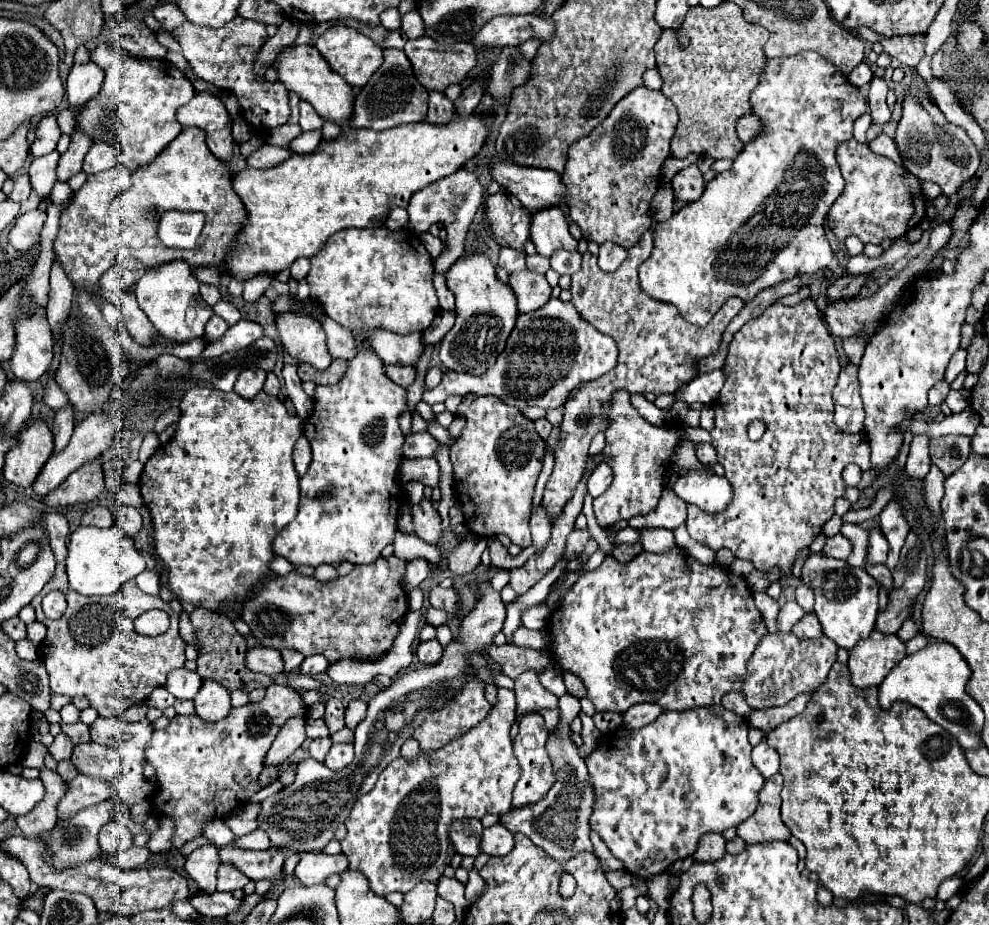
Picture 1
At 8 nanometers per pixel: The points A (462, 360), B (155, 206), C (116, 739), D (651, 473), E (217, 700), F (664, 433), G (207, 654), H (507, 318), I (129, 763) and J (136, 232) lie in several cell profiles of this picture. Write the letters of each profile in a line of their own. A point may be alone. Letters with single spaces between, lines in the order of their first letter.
A H
B J
C I
D F
E
G

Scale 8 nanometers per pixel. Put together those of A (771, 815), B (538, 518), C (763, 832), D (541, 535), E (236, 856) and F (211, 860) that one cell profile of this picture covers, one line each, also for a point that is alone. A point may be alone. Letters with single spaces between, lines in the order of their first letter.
A C
B D
E
F

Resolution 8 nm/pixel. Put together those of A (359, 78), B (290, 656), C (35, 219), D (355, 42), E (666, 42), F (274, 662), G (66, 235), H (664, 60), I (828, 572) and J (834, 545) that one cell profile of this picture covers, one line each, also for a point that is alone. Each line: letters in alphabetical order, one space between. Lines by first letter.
A D
B
C
E H
F
G
I
J

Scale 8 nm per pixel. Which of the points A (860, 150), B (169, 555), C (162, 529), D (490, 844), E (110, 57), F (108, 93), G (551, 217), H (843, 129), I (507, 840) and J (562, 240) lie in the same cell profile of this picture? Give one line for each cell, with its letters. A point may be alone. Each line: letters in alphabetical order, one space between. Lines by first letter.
A
B C
D I
E F
G J
H

